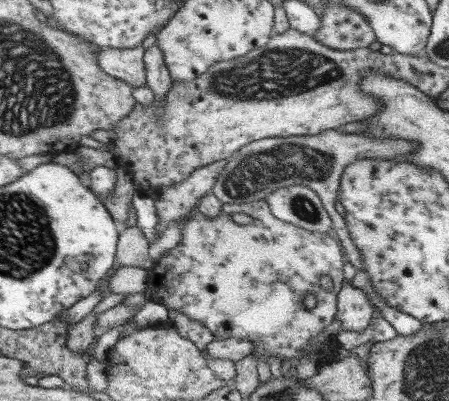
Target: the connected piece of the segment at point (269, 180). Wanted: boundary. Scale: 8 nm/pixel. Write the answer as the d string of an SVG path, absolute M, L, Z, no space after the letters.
M330 129L323 133L295 137L270 137L262 140L255 140L250 145L243 146L227 159L226 168L220 173L217 183L212 192L225 204L248 204L268 198L279 188L294 185L304 185L317 192L324 203L326 211L329 212L340 246L344 246L344 254L348 254L348 262L358 272L365 269L364 255L350 238L350 230L346 226L346 220L339 210L336 210L339 200L341 180L348 164L352 164L363 158L407 158L414 151L417 151L417 144L413 140L404 140L397 136L373 136L369 133L350 133L340 129Z

